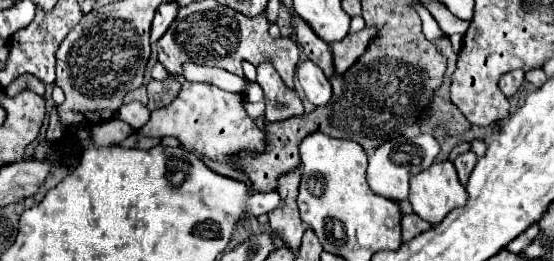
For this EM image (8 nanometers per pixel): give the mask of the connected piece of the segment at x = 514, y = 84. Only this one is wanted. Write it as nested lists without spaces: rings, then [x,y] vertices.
[[[513,70],[513,72],[507,72],[507,74],[501,76],[501,80],[499,80],[499,88],[501,88],[503,94],[509,98],[509,96],[513,96],[513,94],[521,88],[523,80],[525,80],[525,72],[521,72],[521,70]]]

